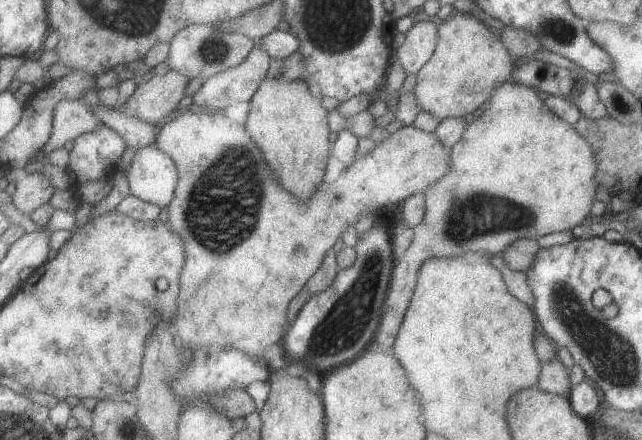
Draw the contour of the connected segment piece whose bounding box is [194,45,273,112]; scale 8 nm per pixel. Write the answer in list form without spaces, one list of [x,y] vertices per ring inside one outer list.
[[[259,45],[240,66],[209,78],[194,102],[222,112],[238,102],[252,102],[272,68],[273,56]]]

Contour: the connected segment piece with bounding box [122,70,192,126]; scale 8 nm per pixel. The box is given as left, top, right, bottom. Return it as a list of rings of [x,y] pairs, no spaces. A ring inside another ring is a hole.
[[[176,70],[167,75],[155,75],[150,81],[142,82],[138,90],[122,103],[124,113],[148,121],[154,126],[179,108],[179,101],[187,96],[192,79]]]

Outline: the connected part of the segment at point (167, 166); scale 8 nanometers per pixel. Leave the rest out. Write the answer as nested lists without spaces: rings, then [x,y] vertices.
[[[146,146],[136,153],[129,168],[129,180],[132,192],[144,200],[158,204],[162,208],[170,206],[177,195],[181,181],[181,170],[177,160],[158,146]]]

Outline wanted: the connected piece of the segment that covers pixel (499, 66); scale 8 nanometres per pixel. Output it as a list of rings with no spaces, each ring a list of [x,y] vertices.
[[[454,12],[439,22],[439,39],[432,58],[417,72],[417,81],[413,89],[415,98],[422,111],[428,111],[440,120],[448,117],[468,118],[478,108],[490,100],[494,91],[509,80],[516,59],[502,42],[498,32],[490,28],[472,13]]]

